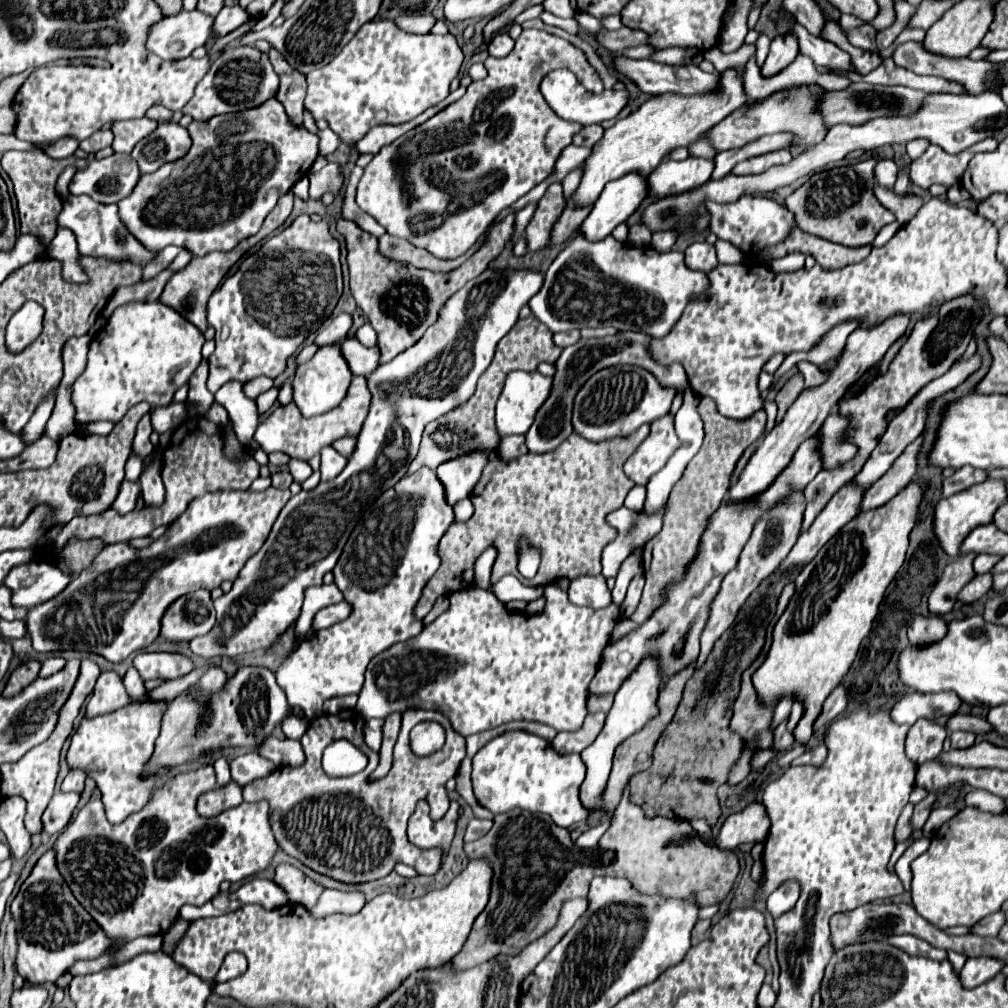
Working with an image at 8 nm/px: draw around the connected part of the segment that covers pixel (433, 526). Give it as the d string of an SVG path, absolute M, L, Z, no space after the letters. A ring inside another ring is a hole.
M426 466L378 496L364 522L358 522L350 534L338 568L334 568L334 584L342 588L344 598L354 606L352 614L302 642L276 672L276 680L292 708L300 708L312 720L322 714L326 698L358 694L370 658L424 628L412 610L426 580L438 570L436 544L452 522L454 514L446 502L444 484Z

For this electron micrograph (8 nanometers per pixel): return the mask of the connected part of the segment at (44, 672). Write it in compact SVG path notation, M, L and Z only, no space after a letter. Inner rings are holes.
M48 658L42 662L42 670L40 670L40 676L50 676L50 674L56 674L62 666L66 664L64 658Z

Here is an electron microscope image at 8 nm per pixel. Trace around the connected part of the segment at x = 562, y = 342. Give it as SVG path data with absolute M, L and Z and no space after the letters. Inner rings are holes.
M574 330L574 332L556 332L554 334L554 344L560 346L560 348L576 344L578 340L580 340L580 332L578 330Z

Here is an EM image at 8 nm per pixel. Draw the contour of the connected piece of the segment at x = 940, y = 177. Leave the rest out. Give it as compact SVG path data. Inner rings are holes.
M986 138L976 142L974 146L958 152L948 154L940 146L930 146L920 158L916 158L910 166L910 180L912 184L928 190L932 184L942 186L954 186L960 182L964 170L968 168L968 162L978 152L992 152L998 146L994 138Z

